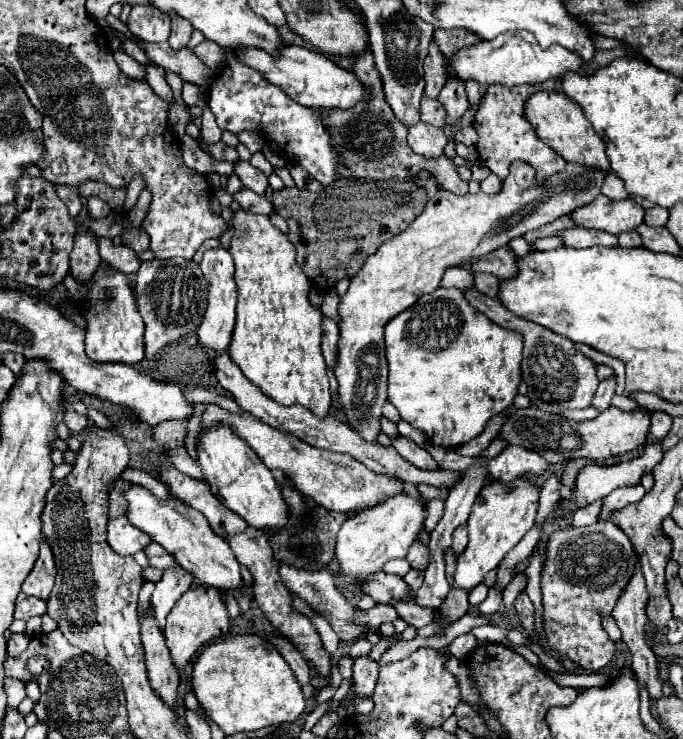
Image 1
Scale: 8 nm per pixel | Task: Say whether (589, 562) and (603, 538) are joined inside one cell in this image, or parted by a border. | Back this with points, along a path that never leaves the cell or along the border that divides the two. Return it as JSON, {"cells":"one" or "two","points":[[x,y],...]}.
{"cells":"one","points":[[599,552]]}

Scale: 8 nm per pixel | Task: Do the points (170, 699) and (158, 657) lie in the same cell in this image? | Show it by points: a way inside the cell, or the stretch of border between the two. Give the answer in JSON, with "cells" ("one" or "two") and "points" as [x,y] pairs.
{"cells":"one","points":[[164,678]]}

